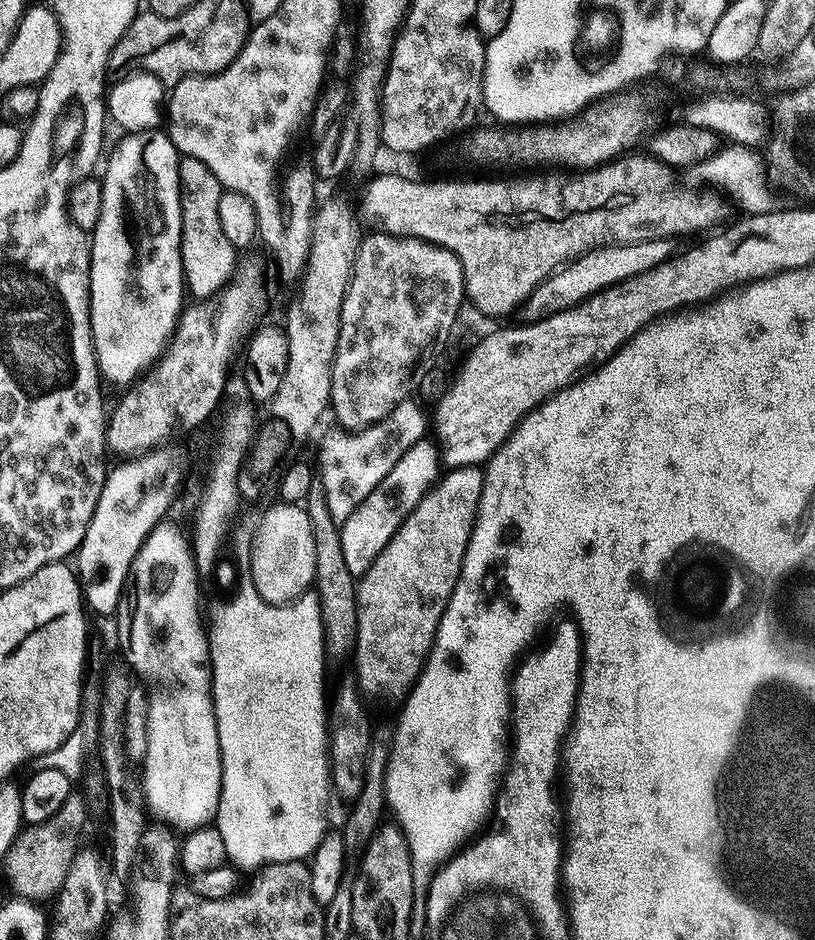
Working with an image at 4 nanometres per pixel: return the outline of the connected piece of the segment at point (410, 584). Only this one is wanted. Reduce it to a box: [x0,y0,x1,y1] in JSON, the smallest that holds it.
[356,466,485,672]

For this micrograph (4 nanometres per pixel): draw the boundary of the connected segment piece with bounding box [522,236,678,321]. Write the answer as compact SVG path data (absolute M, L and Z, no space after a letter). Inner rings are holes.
M677 237L650 238L642 242L629 244L609 244L603 248L595 248L592 252L585 252L575 260L569 260L564 267L546 277L536 289L528 295L522 305L529 321L550 318L554 314L562 314L562 310L570 310L582 301L588 300L594 294L622 282L626 278L634 278L638 274L646 274L646 270L654 270L662 262L677 255ZM588 288L588 292L584 292Z

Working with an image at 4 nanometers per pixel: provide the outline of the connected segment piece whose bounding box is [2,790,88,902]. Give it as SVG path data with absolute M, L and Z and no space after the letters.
M72 791L66 798L62 810L41 824L27 825L16 837L15 843L2 857L4 874L17 897L33 902L44 902L48 895L59 893L70 870L70 862L81 847L80 835L88 824L88 804L79 796L79 791Z

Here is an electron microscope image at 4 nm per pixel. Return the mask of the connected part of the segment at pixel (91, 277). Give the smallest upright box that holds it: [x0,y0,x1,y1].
[88,135,186,386]

